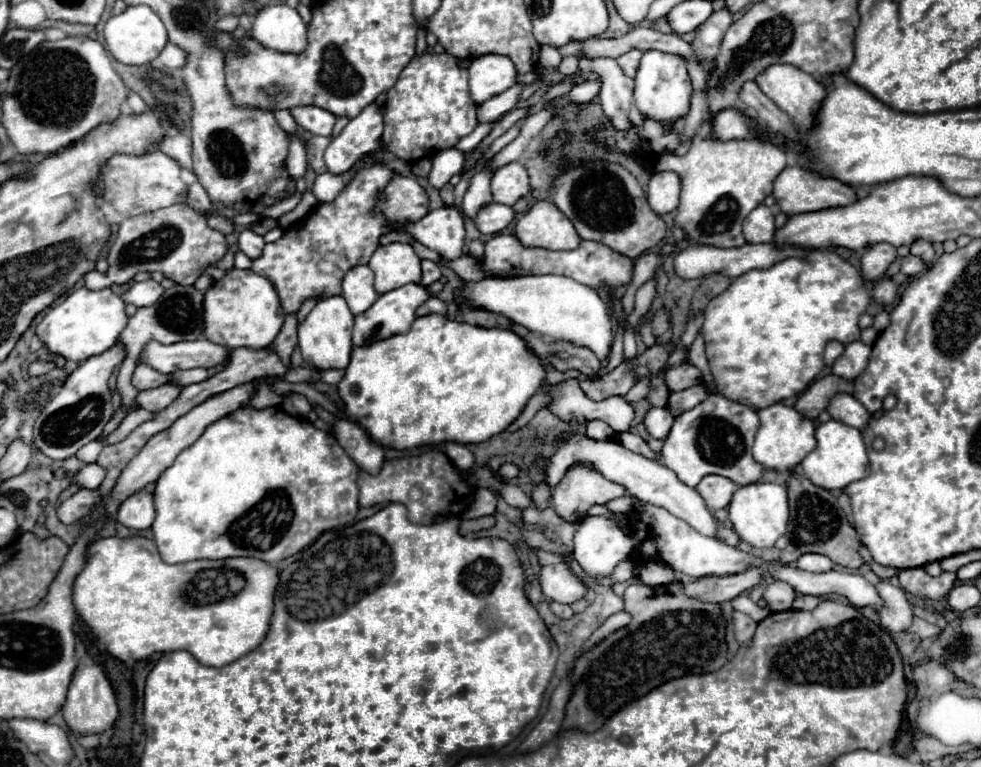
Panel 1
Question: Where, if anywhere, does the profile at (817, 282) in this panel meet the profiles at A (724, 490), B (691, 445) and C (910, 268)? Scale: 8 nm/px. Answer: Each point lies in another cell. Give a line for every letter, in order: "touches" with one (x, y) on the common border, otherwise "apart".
A: apart
B: touches (737, 402)
C: apart

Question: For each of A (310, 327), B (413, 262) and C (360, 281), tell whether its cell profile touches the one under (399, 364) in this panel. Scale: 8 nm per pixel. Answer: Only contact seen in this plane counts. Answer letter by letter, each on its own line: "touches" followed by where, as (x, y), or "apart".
A: touches (349, 358)
B: apart
C: apart

